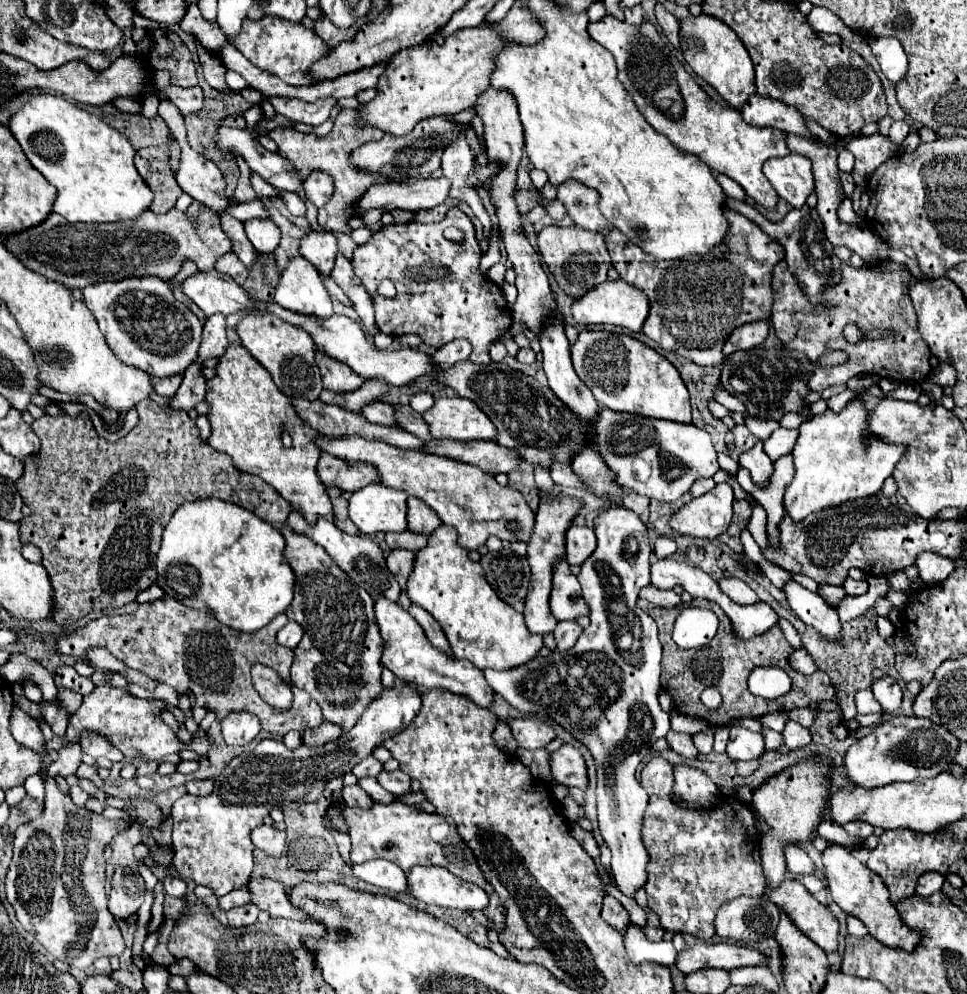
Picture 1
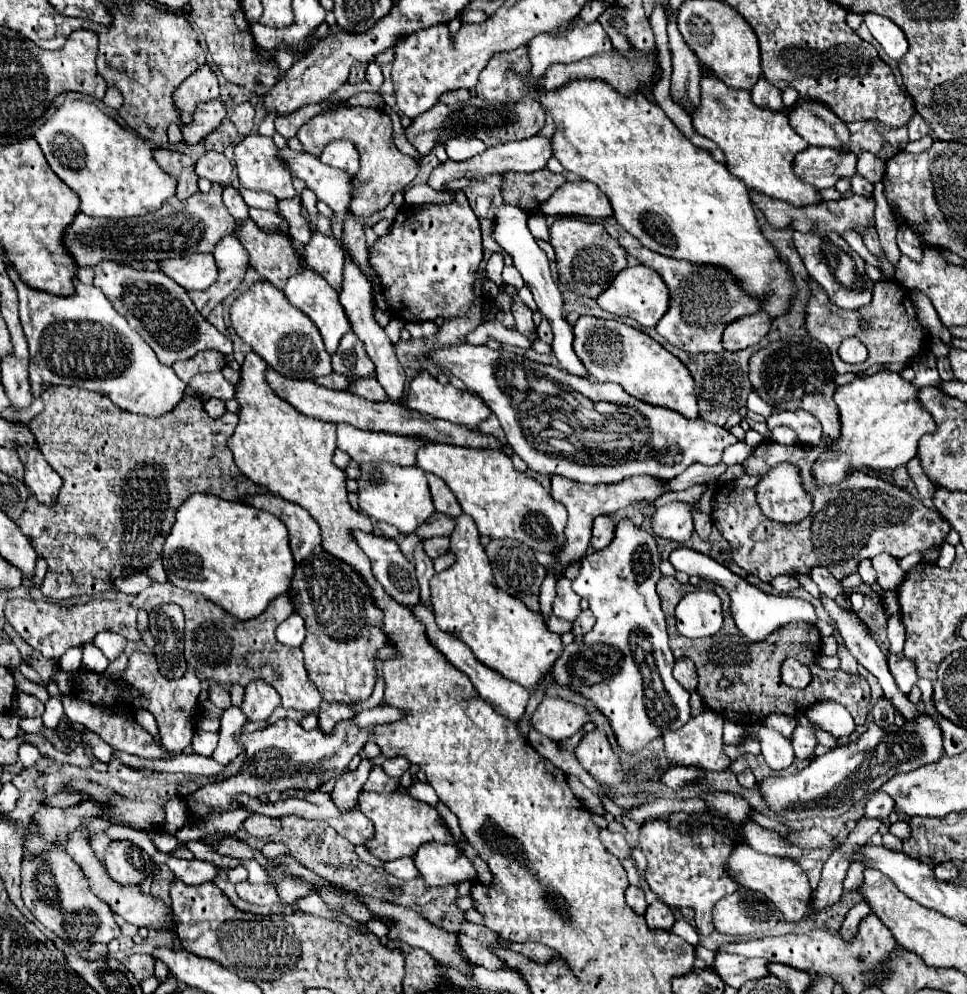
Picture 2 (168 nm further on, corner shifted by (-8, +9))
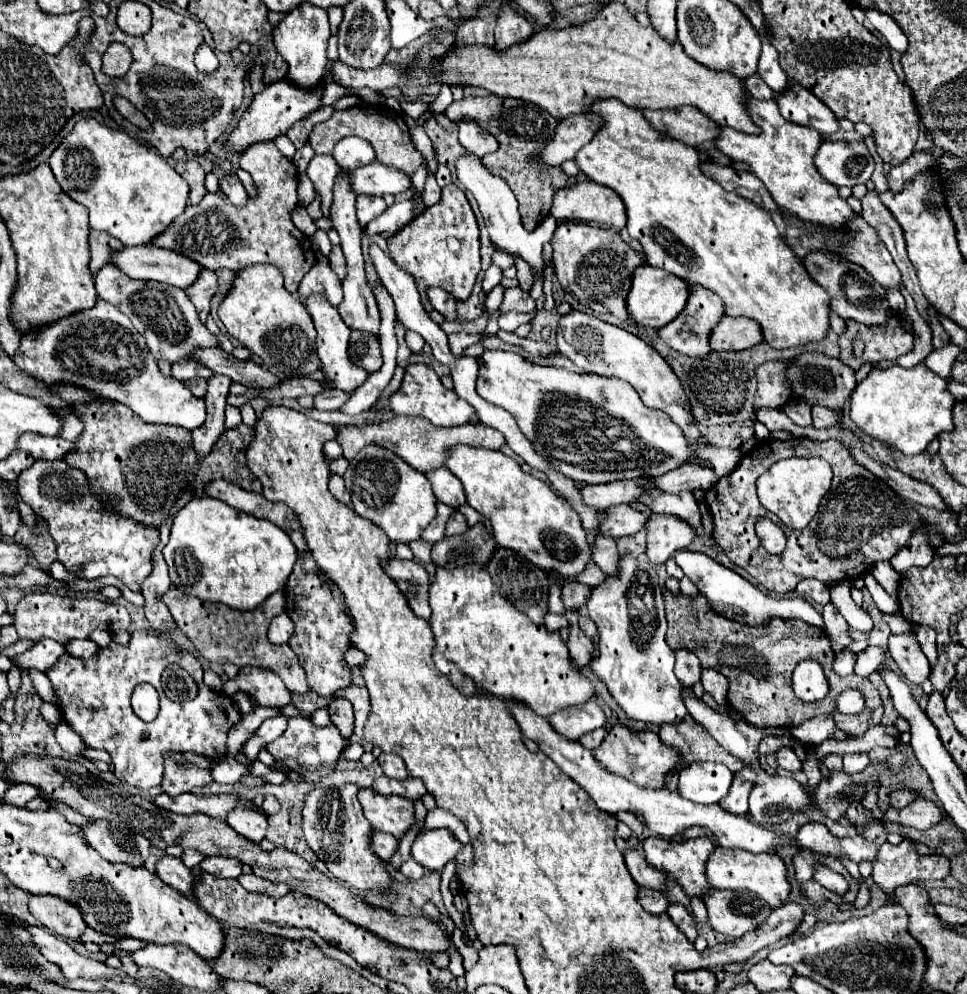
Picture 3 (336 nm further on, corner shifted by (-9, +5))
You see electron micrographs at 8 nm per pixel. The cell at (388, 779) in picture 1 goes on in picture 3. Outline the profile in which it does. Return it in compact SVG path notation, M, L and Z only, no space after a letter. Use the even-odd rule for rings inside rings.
M381 753L377 757L377 761L379 761L379 765L381 765L381 769L383 769L383 773L387 777L393 777L393 779L405 779L407 777L405 763L403 763L403 759L399 755L395 755L395 753Z

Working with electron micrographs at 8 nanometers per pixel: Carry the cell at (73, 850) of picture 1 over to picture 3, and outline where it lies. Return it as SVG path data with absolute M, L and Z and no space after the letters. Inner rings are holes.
M31 895L29 911L39 921L39 925L67 939L77 939L81 931L87 929L87 923L83 921L83 915L79 913L79 909L63 901L55 901L55 897L51 895Z

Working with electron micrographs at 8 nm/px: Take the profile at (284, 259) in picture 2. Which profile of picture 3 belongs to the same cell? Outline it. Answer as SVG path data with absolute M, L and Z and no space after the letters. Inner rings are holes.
M273 141L251 145L245 153L241 153L239 163L245 171L249 171L257 187L257 195L247 199L245 207L231 205L221 191L207 193L199 205L187 205L183 215L175 219L175 225L171 225L167 233L159 235L153 245L183 253L205 269L227 267L239 271L255 263L271 263L283 273L287 291L297 295L299 281L315 265L315 251L311 249L309 237L299 231L291 219L291 213L299 203L297 169L293 161L289 163L285 155L279 155Z

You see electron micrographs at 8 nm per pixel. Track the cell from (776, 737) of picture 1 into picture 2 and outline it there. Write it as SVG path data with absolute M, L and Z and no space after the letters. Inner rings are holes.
M796 725L794 733L792 733L792 747L796 751L798 759L808 759L814 753L814 747L818 745L814 733L810 733L808 729L802 729L802 725Z

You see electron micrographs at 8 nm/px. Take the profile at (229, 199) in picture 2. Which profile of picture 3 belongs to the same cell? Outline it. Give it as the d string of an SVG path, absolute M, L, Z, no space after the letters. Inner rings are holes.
M229 173L221 179L221 191L229 197L233 205L243 205L243 201L247 199L247 191L235 173Z

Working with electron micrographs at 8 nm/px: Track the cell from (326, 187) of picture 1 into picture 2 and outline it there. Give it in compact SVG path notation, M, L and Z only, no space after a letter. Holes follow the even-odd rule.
M332 141L330 145L326 145L318 159L324 165L346 171L348 175L354 175L358 171L358 153L354 153L354 145L350 145L348 141Z

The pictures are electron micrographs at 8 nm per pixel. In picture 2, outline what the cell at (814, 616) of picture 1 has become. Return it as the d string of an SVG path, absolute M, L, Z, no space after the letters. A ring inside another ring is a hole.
M820 595L820 603L822 603L822 607L826 609L826 613L834 619L834 627L836 627L836 631L838 631L838 635L842 637L842 643L844 643L844 647L856 657L856 661L860 663L860 665L864 665L878 681L880 681L880 685L882 685L882 689L884 689L884 695L886 695L886 699L890 699L890 703L904 715L904 719L910 719L910 717L916 717L920 711L918 711L918 707L916 705L912 705L910 701L908 701L908 697L904 695L904 693L898 693L898 687L894 685L894 679L890 677L890 671L888 671L888 665L886 665L886 655L882 653L882 649L878 647L878 643L872 639L872 635L870 635L870 631L868 631L868 627L858 619L858 615L854 613L854 611L846 611L846 609L842 609L834 599L830 599L830 597L826 597L826 595Z

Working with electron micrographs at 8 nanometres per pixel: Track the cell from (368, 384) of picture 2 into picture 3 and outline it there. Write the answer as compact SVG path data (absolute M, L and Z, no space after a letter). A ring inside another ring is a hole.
M325 389L325 393L321 391L319 395L313 397L313 407L315 409L327 409L327 411L335 411L339 409L347 399L349 395L347 393L339 393L339 389Z

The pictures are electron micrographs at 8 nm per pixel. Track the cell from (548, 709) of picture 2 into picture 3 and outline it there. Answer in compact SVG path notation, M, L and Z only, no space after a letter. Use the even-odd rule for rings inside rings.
M593 699L571 709L563 709L563 713L555 713L555 717L549 717L549 721L555 731L563 733L565 737L581 739L585 733L605 725L605 713Z

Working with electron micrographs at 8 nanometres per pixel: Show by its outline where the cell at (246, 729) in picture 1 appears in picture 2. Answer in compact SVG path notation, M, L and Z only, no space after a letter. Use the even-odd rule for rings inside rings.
M254 681L246 687L240 711L248 721L266 721L278 705L280 701L276 689L270 689L264 681Z

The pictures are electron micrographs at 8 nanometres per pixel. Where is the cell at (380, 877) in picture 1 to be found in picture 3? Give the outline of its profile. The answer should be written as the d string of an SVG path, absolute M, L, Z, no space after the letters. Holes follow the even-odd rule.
M409 859L409 861L405 861L403 865L401 865L401 873L405 875L405 877L409 877L409 879L421 879L423 877L423 873L425 873L425 869L415 861L415 859Z

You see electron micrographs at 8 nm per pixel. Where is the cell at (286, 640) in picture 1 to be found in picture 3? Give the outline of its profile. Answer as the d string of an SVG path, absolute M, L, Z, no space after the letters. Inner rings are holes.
M281 613L281 615L273 617L273 621L269 625L267 637L269 637L271 643L279 645L279 643L287 643L289 637L291 637L291 633L293 633L293 621L285 613Z

